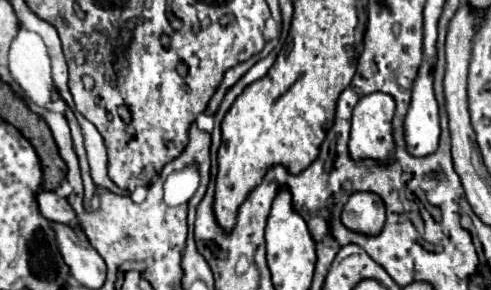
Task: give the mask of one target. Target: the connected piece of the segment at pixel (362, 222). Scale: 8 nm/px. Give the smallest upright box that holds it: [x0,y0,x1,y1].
[342,192,384,236]

